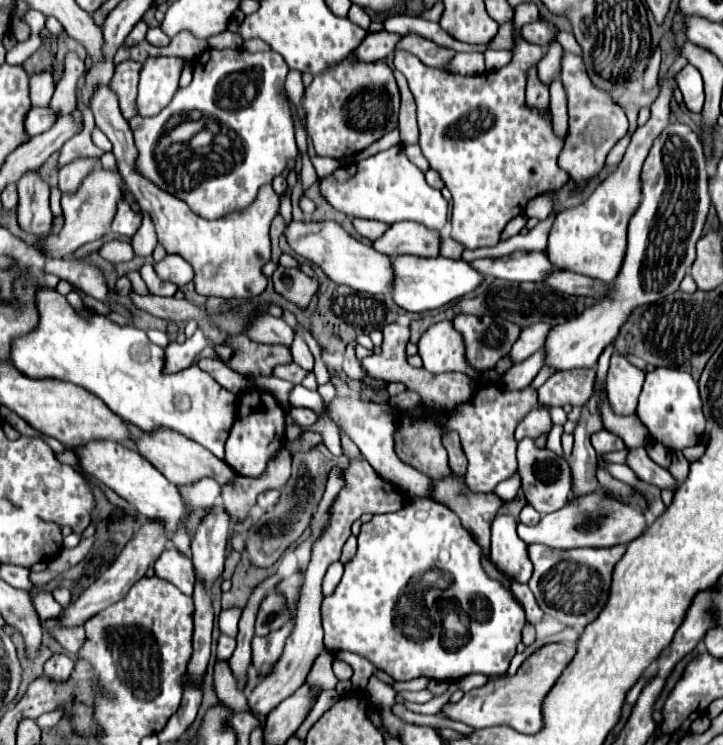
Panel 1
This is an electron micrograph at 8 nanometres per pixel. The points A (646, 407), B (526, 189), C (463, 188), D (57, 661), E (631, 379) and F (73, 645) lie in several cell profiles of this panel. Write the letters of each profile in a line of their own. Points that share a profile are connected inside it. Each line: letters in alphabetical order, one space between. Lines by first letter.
A
B C
D
E
F

